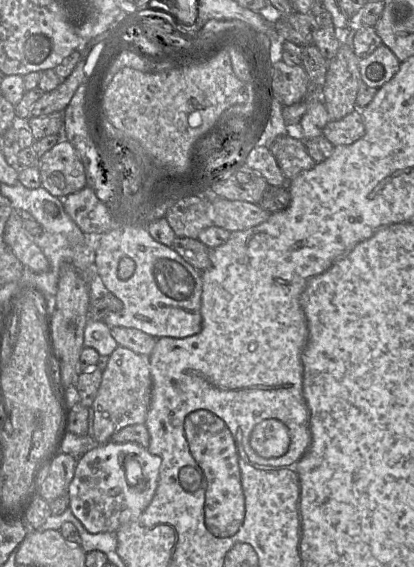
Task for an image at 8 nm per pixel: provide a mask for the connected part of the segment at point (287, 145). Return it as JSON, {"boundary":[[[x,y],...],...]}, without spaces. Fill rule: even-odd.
{"boundary":[[[288,135],[278,136],[270,145],[270,152],[286,180],[293,180],[301,172],[312,169],[316,163],[308,154],[304,140]]]}

